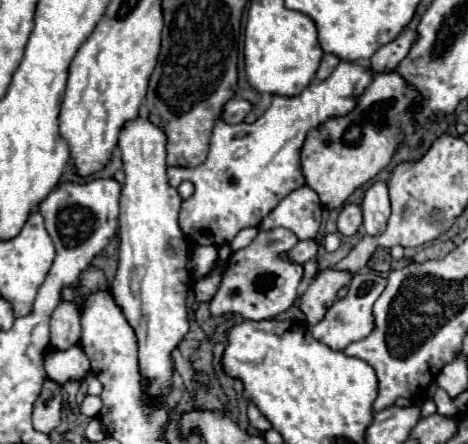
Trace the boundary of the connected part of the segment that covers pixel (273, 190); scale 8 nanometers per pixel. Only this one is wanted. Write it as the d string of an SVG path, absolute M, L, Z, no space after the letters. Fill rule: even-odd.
M340 61L334 73L318 81L314 79L300 95L274 95L272 105L254 123L226 125L216 121L210 137L210 149L204 163L192 169L168 167L172 187L184 181L194 185L194 193L182 201L180 229L196 245L222 247L230 243L242 229L256 227L290 191L302 187L302 165L298 153L312 129L318 129L328 119L344 117L358 105L358 97L374 79L370 67L352 61Z

